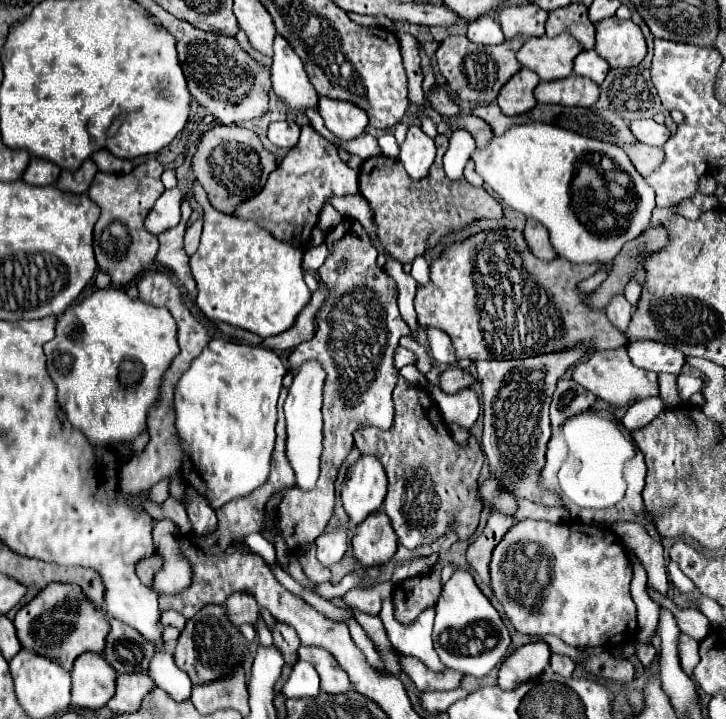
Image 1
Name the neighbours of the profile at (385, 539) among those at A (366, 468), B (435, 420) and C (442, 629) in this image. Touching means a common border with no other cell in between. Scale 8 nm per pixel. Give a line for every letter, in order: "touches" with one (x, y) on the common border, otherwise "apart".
A: touches (367, 516)
B: touches (391, 525)
C: apart

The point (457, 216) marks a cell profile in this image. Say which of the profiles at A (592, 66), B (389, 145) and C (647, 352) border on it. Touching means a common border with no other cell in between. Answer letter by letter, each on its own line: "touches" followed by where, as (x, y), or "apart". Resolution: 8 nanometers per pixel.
A: apart
B: touches (388, 156)
C: apart

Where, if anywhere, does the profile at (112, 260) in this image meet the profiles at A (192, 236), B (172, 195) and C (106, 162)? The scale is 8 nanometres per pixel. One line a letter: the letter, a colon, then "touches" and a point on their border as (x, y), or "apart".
A: apart
B: touches (147, 215)
C: touches (117, 173)

